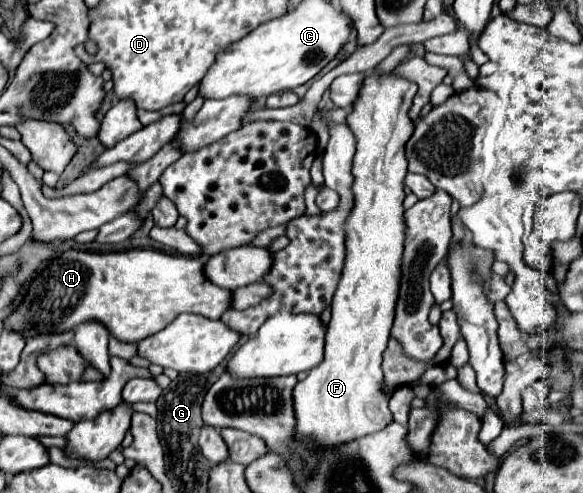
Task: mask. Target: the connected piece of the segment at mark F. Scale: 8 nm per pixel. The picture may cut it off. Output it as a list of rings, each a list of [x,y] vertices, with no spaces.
[[[370,72],[354,100],[350,114],[346,116],[346,124],[356,138],[356,154],[352,162],[352,192],[354,192],[354,208],[350,210],[344,232],[346,232],[346,258],[342,268],[342,278],[338,290],[332,300],[332,320],[326,332],[324,344],[324,360],[308,372],[308,378],[298,382],[294,388],[294,408],[298,416],[296,436],[310,436],[322,448],[344,444],[346,440],[354,440],[368,432],[378,432],[392,422],[392,412],[388,408],[390,396],[382,392],[382,352],[386,350],[390,328],[394,322],[394,310],[400,290],[402,278],[402,254],[406,240],[406,224],[404,224],[404,176],[408,168],[408,160],[404,156],[404,146],[414,134],[414,124],[408,116],[412,98],[416,96],[418,86],[402,76],[394,76],[394,72]]]

